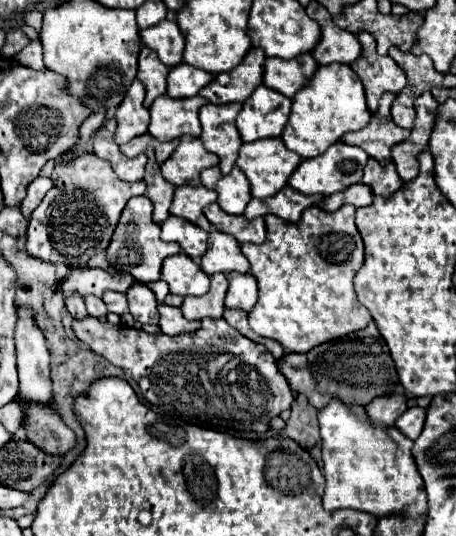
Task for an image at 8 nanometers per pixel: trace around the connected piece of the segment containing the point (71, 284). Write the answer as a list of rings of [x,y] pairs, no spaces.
[[[75,268],[59,284],[59,290],[65,298],[71,296],[73,292],[79,292],[81,296],[95,294],[95,296],[101,298],[103,292],[107,292],[107,290],[127,292],[127,288],[133,286],[133,284],[135,284],[133,276],[109,274],[109,272],[99,270],[99,268]]]

